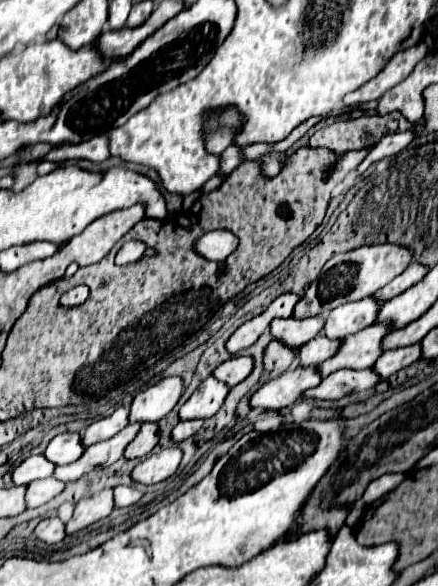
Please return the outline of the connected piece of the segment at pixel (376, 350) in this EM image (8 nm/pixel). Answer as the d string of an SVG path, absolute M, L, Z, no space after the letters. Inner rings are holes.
M372 324L358 334L346 336L338 348L338 352L316 366L320 376L328 376L332 370L340 368L352 368L352 370L364 370L370 368L378 356L382 354L380 340L382 336L390 332L390 324Z

